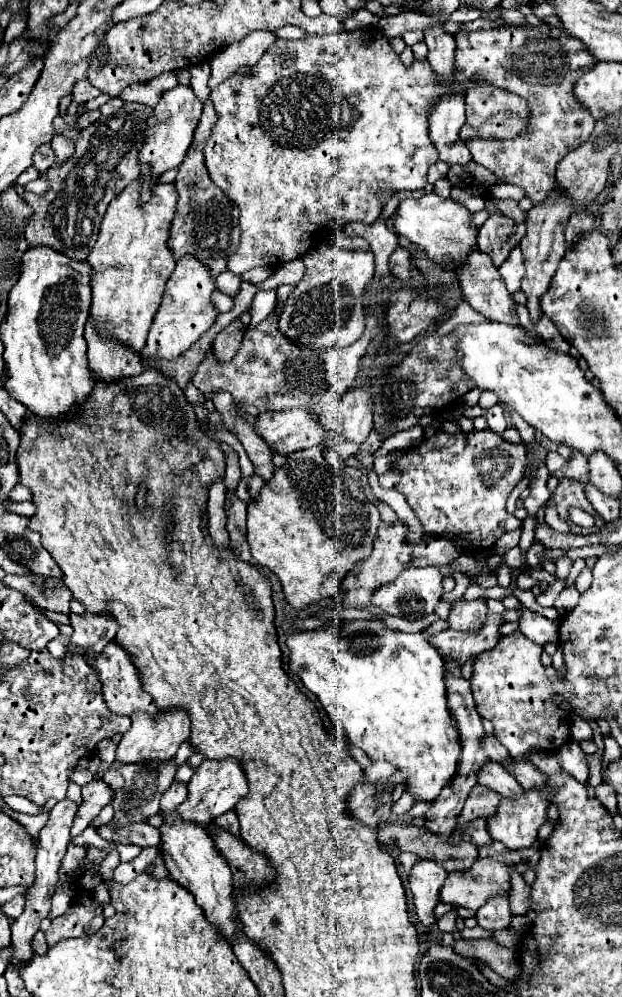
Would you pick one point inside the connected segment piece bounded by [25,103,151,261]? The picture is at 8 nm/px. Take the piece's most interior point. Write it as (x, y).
(67, 218)

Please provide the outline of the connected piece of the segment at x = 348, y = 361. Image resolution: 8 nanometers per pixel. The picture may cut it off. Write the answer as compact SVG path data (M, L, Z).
M271 313L257 327L245 329L239 351L231 361L217 361L215 355L205 355L199 363L193 383L201 393L211 395L217 391L229 391L235 403L247 413L257 415L261 411L283 411L283 409L307 409L317 417L317 423L325 427L331 435L339 433L337 407L339 399L355 385L359 363L381 339L381 319L379 315L369 315L365 333L351 347L329 347L329 349L309 349L291 343L277 329L279 313Z

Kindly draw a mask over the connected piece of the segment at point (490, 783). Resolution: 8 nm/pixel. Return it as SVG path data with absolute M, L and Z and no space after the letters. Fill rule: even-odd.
M495 761L485 763L485 767L479 773L479 785L491 787L493 791L497 791L509 799L517 799L523 795L523 787L515 781L515 777L511 773L507 773L505 767Z

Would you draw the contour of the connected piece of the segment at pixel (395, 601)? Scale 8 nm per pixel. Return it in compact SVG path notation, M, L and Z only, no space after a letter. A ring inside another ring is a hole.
M409 567L391 587L379 587L371 603L389 615L413 621L433 613L441 597L441 573L423 573L423 569Z

